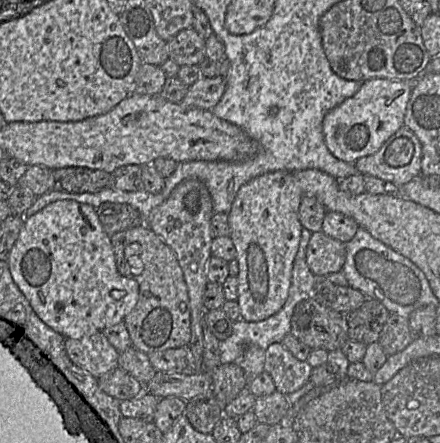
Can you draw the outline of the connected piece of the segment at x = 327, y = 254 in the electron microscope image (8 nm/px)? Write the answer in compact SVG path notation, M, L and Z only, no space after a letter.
M322 231L312 232L306 249L309 269L317 277L340 272L346 260L346 245Z

